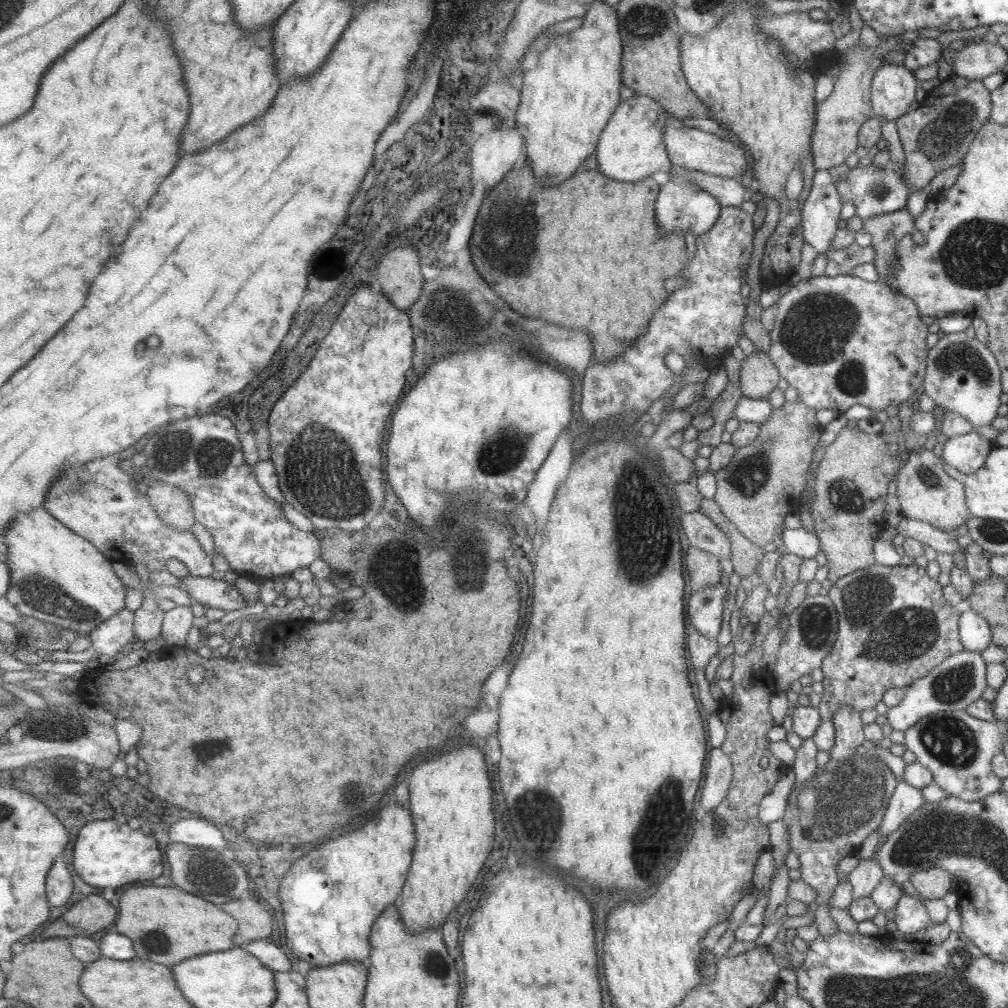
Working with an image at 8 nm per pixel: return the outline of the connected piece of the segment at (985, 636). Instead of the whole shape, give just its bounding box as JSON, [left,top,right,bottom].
[958,609,991,653]

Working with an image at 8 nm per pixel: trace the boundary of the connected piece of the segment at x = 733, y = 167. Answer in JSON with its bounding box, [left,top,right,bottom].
[662,113,745,179]

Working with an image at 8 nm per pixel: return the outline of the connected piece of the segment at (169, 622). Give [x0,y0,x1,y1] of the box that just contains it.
[162,606,195,647]

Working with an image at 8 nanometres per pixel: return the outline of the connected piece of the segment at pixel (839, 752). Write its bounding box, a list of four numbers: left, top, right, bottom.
[828,707,864,760]

